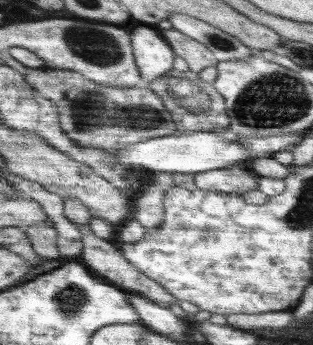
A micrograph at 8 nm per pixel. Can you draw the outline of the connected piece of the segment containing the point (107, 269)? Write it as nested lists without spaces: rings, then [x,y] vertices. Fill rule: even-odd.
[[[78,226],[83,239],[83,252],[79,259],[83,260],[83,264],[89,269],[100,275],[100,278],[107,283],[124,290],[132,290],[146,296],[149,300],[168,307],[169,303],[178,303],[171,293],[168,293],[158,281],[150,279],[141,271],[138,271],[123,255],[121,250],[114,248],[109,240],[98,238],[90,229],[90,226]]]

